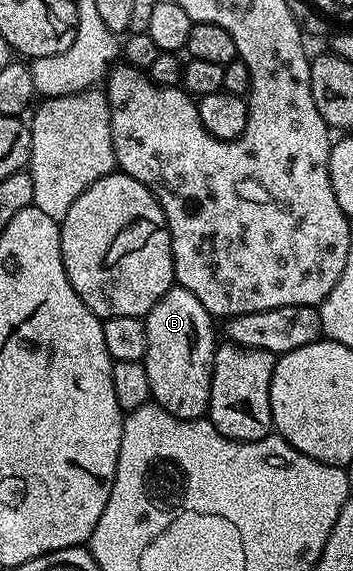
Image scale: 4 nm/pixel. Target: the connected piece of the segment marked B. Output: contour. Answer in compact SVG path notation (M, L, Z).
M172 287L150 309L143 322L147 354L144 355L142 363L145 375L149 375L151 401L169 411L169 415L173 415L179 421L197 421L206 418L211 407L211 372L217 348L215 329L211 324L213 318L205 311L205 307L201 307L201 299L197 299L197 295L193 295L188 289L178 287Z

